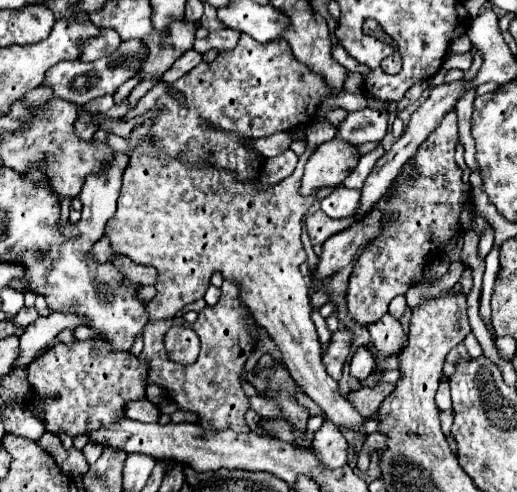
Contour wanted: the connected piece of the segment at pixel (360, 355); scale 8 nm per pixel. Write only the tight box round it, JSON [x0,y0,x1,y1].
[350,348,376,382]

